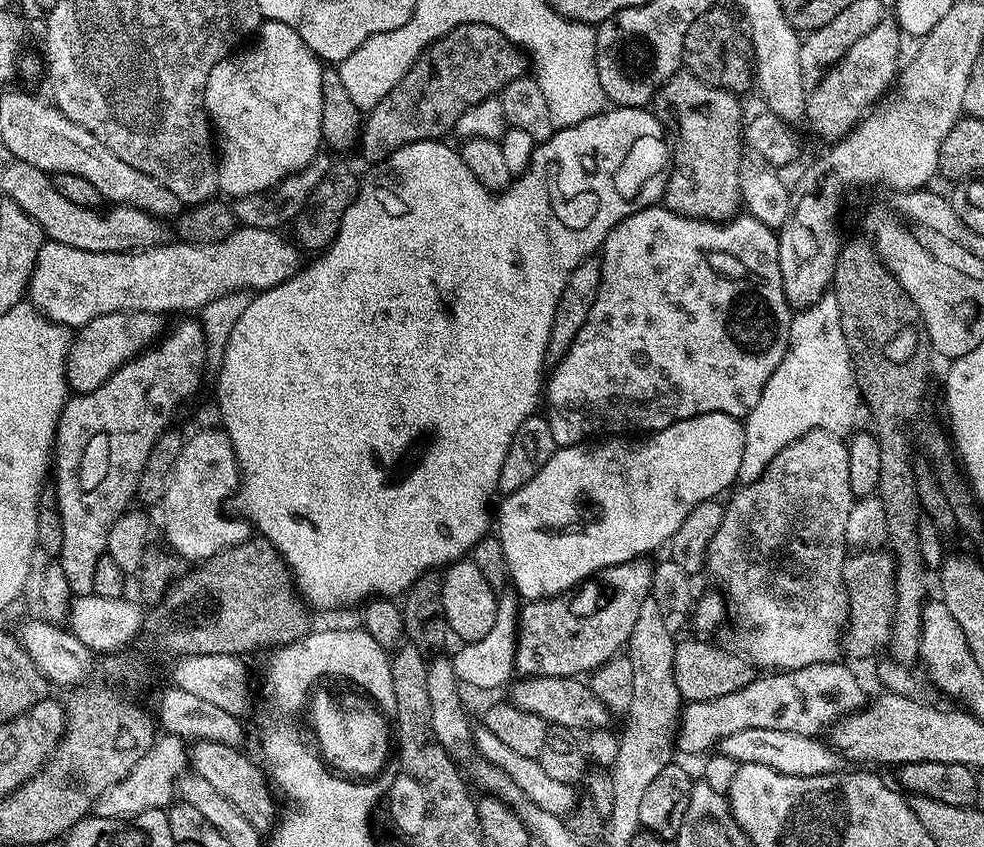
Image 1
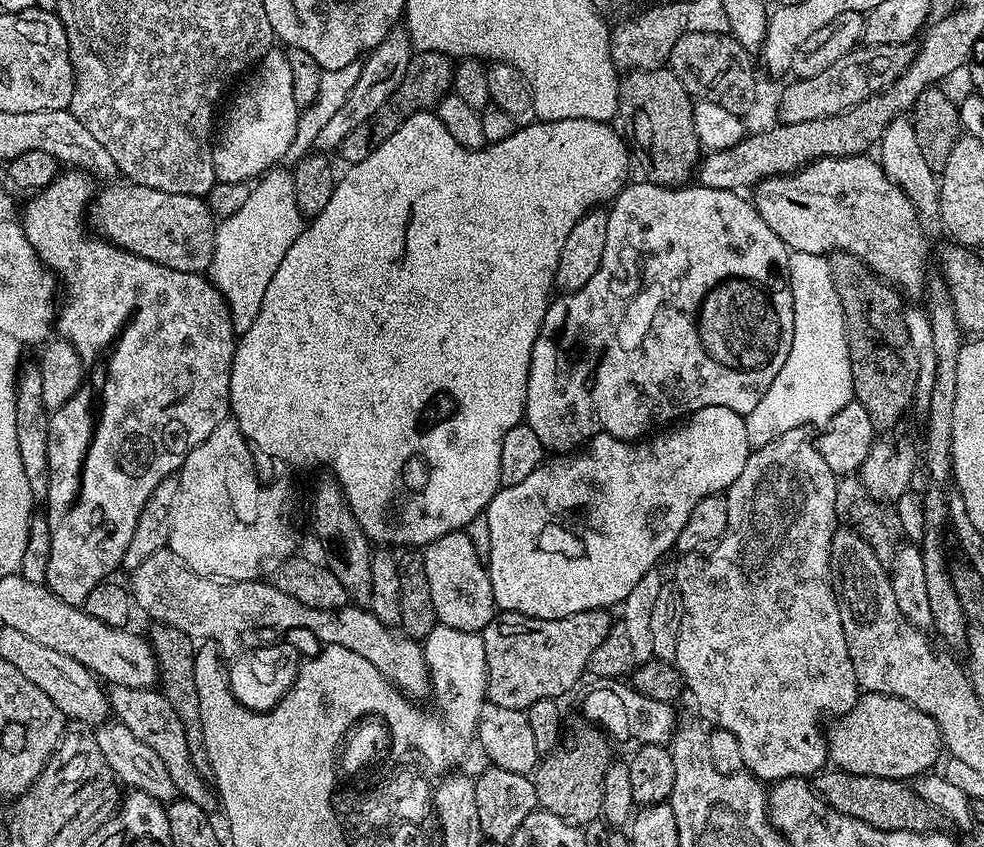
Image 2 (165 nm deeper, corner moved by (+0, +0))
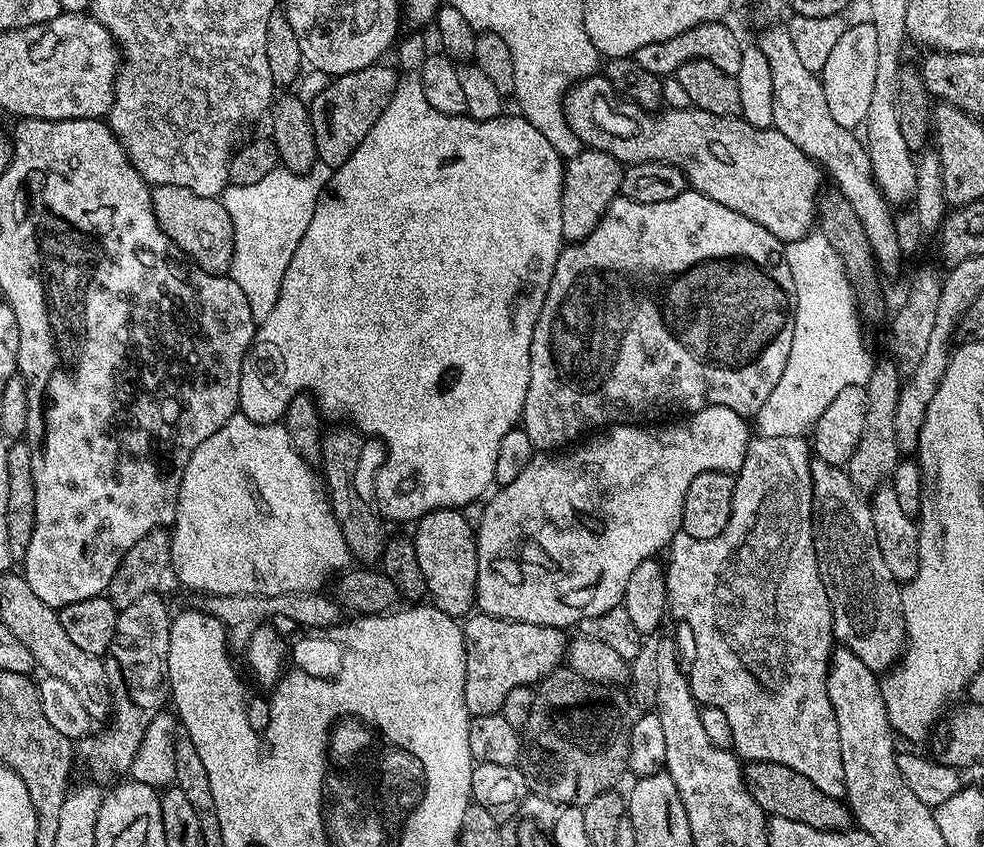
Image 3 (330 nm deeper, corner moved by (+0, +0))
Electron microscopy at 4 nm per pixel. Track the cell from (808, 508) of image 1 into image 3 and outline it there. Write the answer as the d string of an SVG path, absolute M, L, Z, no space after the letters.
M757 435L749 443L748 453L736 476L734 506L730 522L726 522L726 530L722 530L718 538L709 540L695 540L682 530L677 532L667 553L666 586L671 615L676 615L675 619L690 626L694 633L696 656L690 662L690 681L696 703L706 708L717 708L722 710L722 714L726 714L726 719L730 721L730 730L734 734L732 748L737 757L744 762L761 760L790 766L790 770L798 770L802 778L810 778L810 782L814 782L814 786L818 786L822 794L843 797L846 782L842 774L842 742L838 742L838 718L834 714L834 706L830 704L828 693L828 663L832 660L834 647L832 607L826 594L826 586L822 586L822 578L818 574L818 558L812 545L812 461L810 444L805 437L770 438Z

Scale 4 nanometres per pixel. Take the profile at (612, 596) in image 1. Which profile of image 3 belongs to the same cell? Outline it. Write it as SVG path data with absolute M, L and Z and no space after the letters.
M472 614L463 621L466 646L466 682L464 697L469 717L499 713L506 702L506 694L518 686L535 686L545 680L552 671L565 663L569 637L561 629L538 626L530 622L499 620L493 616Z

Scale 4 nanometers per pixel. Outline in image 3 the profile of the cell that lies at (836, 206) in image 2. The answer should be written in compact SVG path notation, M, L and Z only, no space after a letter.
M603 74L587 76L586 79L580 80L577 84L572 85L572 89L569 90L567 96L564 98L564 116L568 120L570 130L574 130L574 134L578 137L584 148L593 148L599 152L610 154L625 166L629 164L641 164L647 160L657 160L658 162L666 162L667 164L674 165L676 168L681 168L684 172L685 181L690 185L691 191L706 194L706 198L714 198L714 202L722 202L726 206L730 206L730 210L738 210L746 218L758 222L758 226L766 226L766 230L770 230L770 234L774 234L781 242L797 240L808 235L809 232L813 231L814 225L817 223L818 197L822 192L822 187L820 188L822 169L806 153L798 150L798 146L794 146L794 142L790 142L790 138L786 138L786 134L782 134L777 128L759 128L758 126L748 124L744 119L735 116L710 114L706 110L695 106L689 106L687 108L665 107L663 110L642 108L639 104L635 104L633 100L627 99L621 93L617 92L615 87Z

